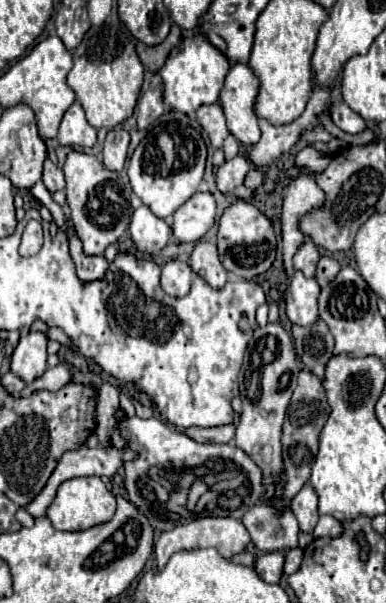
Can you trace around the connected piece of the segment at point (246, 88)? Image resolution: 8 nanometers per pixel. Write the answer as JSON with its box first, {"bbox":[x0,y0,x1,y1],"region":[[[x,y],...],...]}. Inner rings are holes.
{"bbox":[219,65,261,145],"region":[[[233,65],[225,77],[219,105],[227,119],[229,133],[243,145],[255,145],[261,137],[253,111],[259,79],[247,65]]]}

